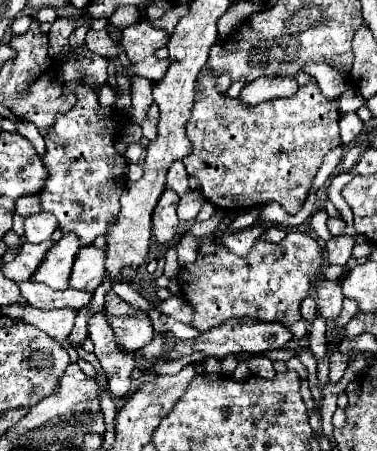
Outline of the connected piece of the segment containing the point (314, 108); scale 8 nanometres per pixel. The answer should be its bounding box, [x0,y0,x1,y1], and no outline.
[182,70,342,214]

